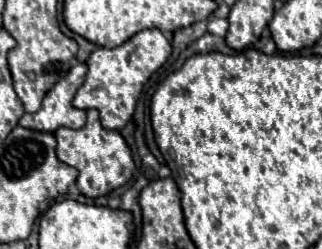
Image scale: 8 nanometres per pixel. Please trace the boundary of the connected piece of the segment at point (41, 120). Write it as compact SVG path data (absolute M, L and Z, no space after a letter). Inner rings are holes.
M84 62L72 66L66 78L62 78L42 100L42 108L34 114L24 114L20 118L20 126L40 130L40 132L56 132L60 126L82 128L86 124L86 110L78 110L72 106L76 90L82 86L86 78L88 66Z

